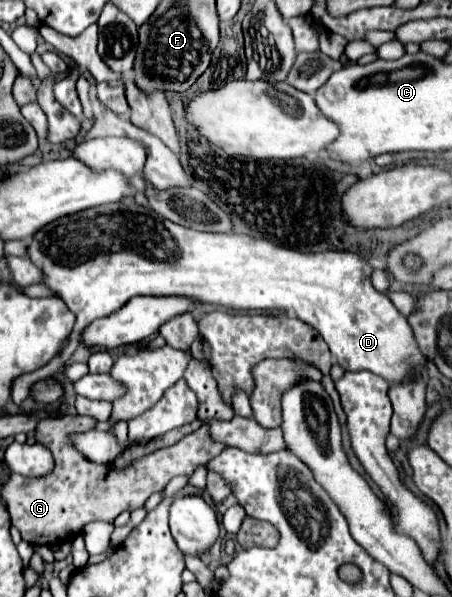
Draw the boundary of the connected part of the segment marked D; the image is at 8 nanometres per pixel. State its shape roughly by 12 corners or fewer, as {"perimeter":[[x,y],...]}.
{"perimeter":[[135,202],[37,230],[83,330],[133,296],[291,314],[345,370],[425,366],[355,252],[189,230]]}

